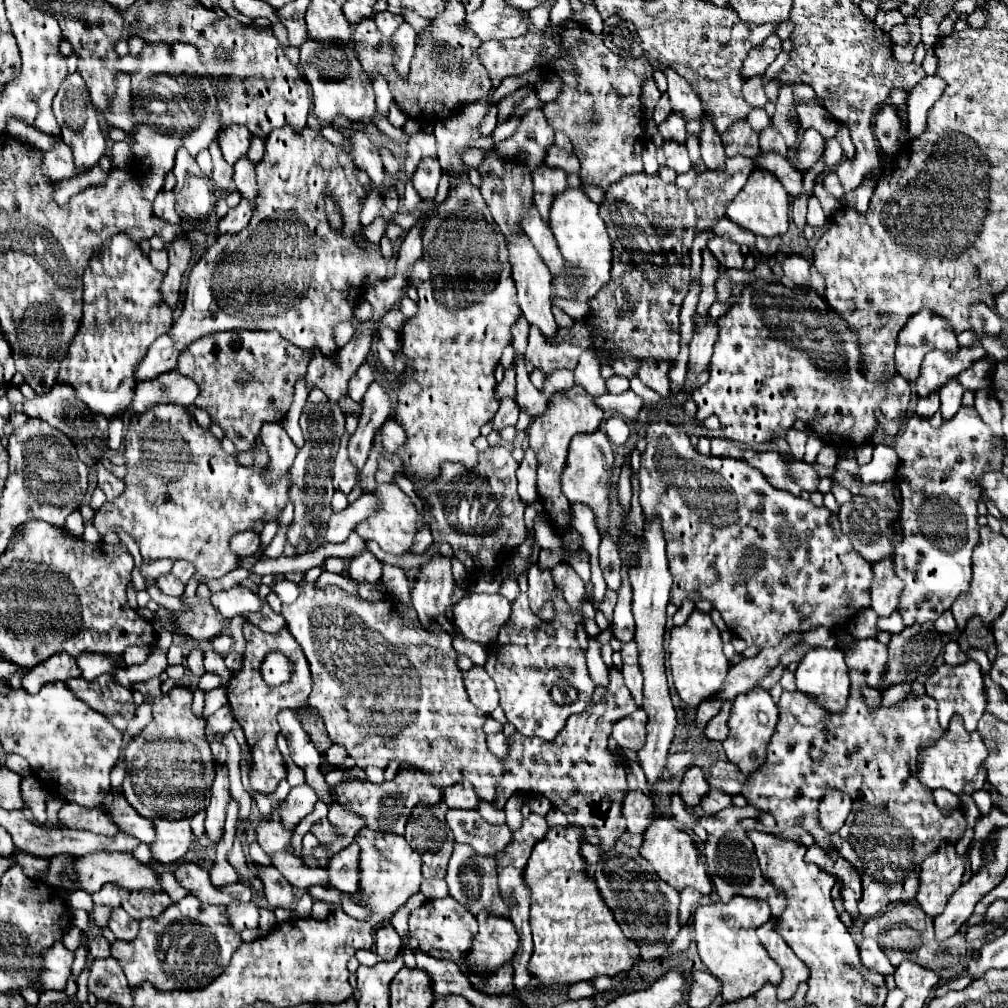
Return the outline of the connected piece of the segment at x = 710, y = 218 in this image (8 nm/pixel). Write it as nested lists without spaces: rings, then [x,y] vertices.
[[[732,156],[732,158],[726,158],[722,168],[718,170],[704,170],[698,178],[696,178],[696,184],[688,190],[688,200],[694,204],[694,210],[696,210],[696,234],[704,232],[704,230],[712,230],[720,218],[724,218],[726,214],[726,208],[730,204],[730,200],[744,188],[748,176],[758,170],[758,164],[754,158],[746,158],[746,156]]]

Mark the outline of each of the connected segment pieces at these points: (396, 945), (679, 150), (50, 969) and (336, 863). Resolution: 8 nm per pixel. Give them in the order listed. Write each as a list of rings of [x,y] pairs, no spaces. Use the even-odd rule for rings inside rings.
[[[382,926],[376,932],[376,954],[384,962],[392,962],[402,950],[402,940],[392,926]]]
[[[664,144],[664,154],[666,154],[666,166],[676,170],[676,174],[684,174],[690,170],[692,162],[688,158],[688,152],[684,144]]]
[[[62,942],[54,944],[54,948],[48,948],[48,952],[42,954],[40,976],[36,978],[36,984],[32,984],[32,988],[38,992],[64,990],[72,962],[74,962],[74,952],[64,948]]]
[[[352,842],[338,856],[334,856],[334,860],[330,860],[328,876],[336,890],[348,894],[358,892],[358,844]]]

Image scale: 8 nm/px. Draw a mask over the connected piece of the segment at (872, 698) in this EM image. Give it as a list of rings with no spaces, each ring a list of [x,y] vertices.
[[[862,686],[862,698],[866,702],[866,706],[870,710],[878,710],[880,708],[880,692],[876,688],[870,688],[870,686]]]

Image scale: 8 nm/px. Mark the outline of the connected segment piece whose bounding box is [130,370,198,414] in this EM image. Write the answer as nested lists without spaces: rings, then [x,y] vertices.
[[[174,370],[158,376],[158,380],[138,384],[138,388],[134,390],[134,400],[130,404],[130,410],[134,414],[142,414],[148,408],[162,402],[182,402],[186,406],[192,406],[196,396],[198,396],[198,386],[194,384],[194,380]]]

